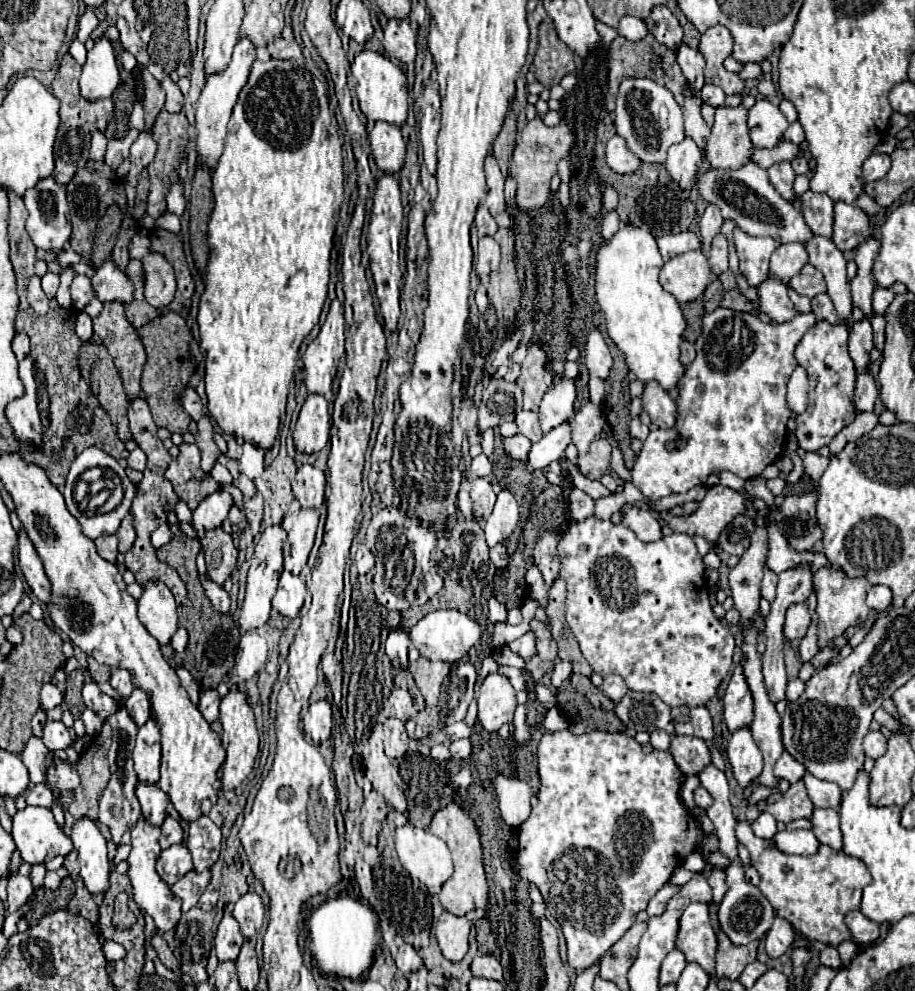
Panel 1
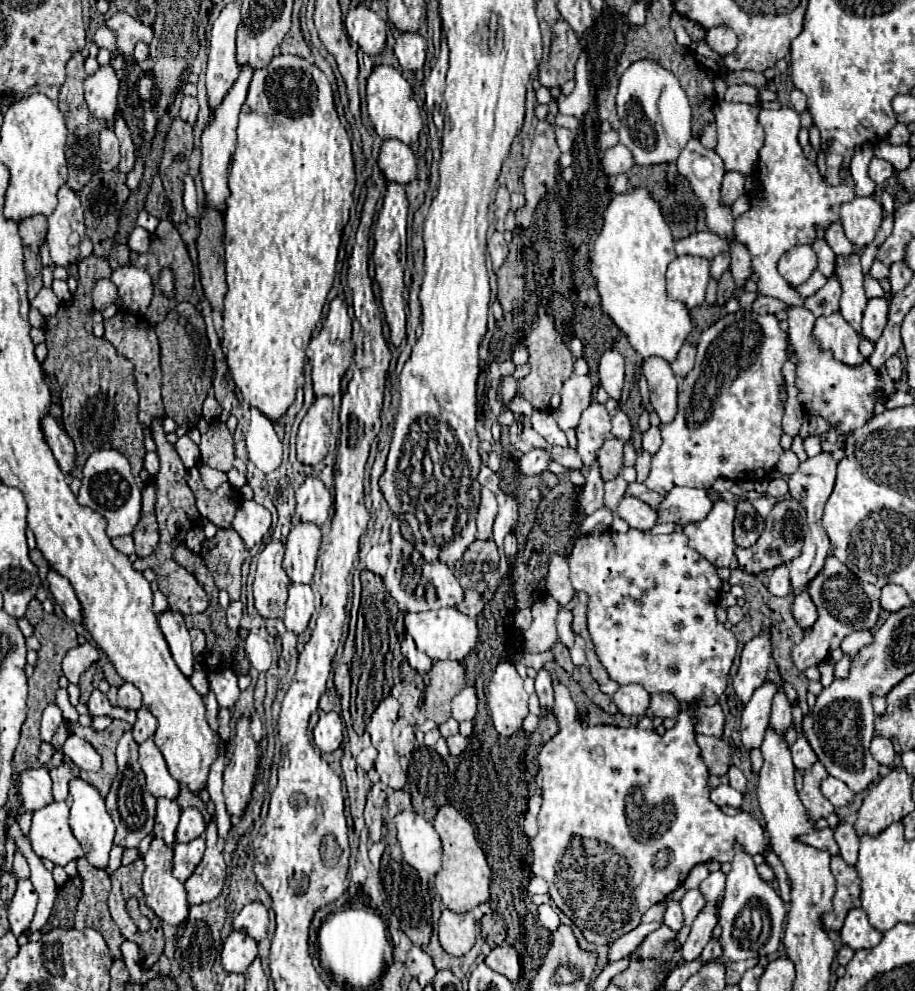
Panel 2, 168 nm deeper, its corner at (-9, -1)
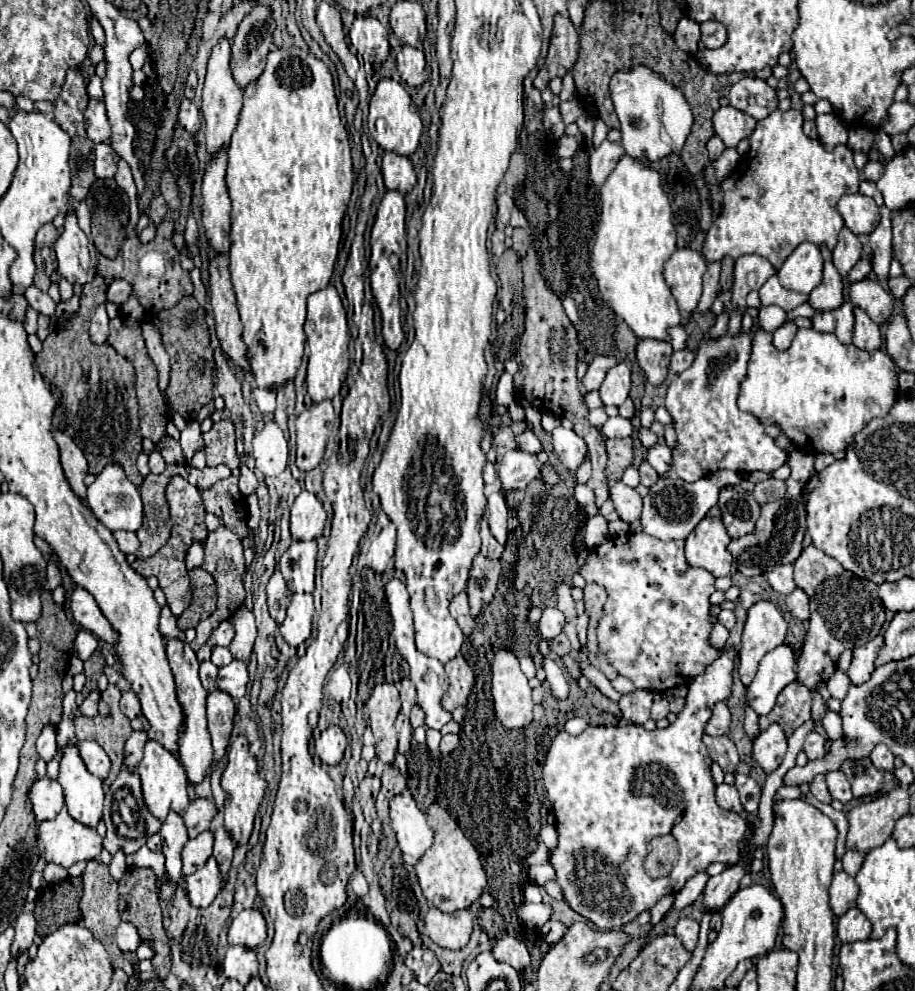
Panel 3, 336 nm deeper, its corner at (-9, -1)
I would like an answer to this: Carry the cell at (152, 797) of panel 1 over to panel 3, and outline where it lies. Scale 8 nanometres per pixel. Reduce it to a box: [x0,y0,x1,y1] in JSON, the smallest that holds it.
[159,813,189,885]

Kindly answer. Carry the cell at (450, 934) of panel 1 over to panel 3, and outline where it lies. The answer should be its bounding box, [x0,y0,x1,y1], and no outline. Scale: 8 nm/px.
[425,907,473,949]

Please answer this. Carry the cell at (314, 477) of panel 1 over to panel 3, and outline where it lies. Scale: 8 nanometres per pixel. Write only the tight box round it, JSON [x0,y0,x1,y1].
[291,491,327,541]

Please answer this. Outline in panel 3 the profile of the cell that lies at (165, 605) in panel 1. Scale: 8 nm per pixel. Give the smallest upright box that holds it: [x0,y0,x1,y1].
[167,639,213,785]

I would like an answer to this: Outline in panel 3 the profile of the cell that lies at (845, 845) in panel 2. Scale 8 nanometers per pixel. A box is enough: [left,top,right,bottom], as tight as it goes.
[843,851,865,877]

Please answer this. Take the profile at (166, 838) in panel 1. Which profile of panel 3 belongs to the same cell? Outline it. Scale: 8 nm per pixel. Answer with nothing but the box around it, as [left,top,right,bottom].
[183,799,217,837]

